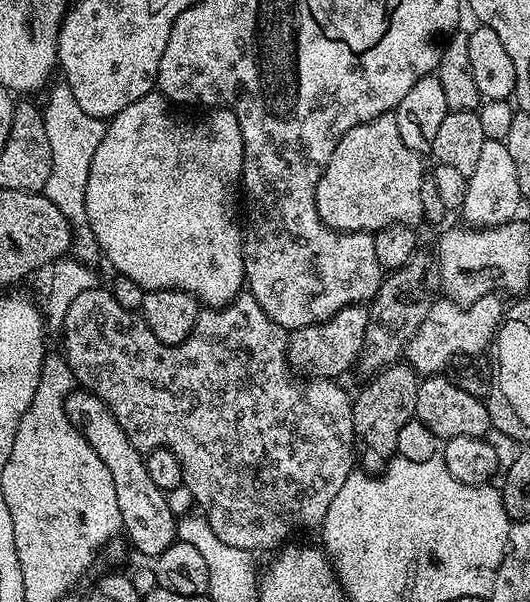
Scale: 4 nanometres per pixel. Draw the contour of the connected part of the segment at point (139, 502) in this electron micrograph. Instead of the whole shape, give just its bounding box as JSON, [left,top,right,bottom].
[65,388,178,560]

